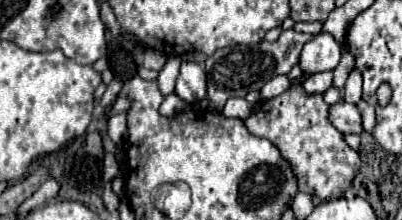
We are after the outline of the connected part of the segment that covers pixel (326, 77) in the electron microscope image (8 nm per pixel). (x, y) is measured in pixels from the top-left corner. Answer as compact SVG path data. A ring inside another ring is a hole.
M332 71L317 73L313 78L307 78L307 82L303 84L303 90L305 90L309 96L313 96L313 94L323 94L325 90L331 88L332 82Z

